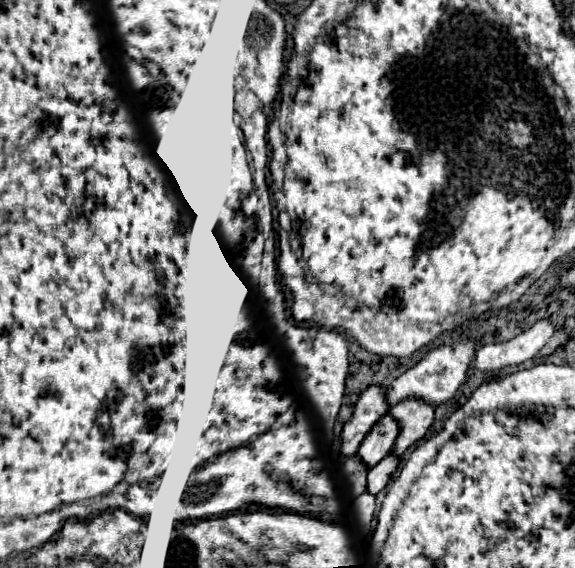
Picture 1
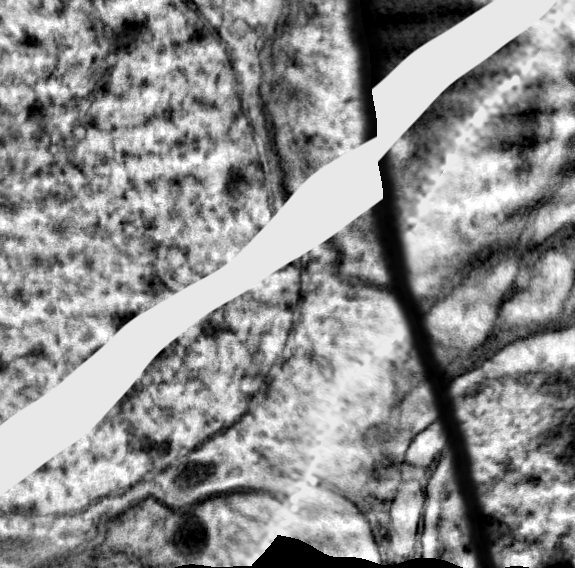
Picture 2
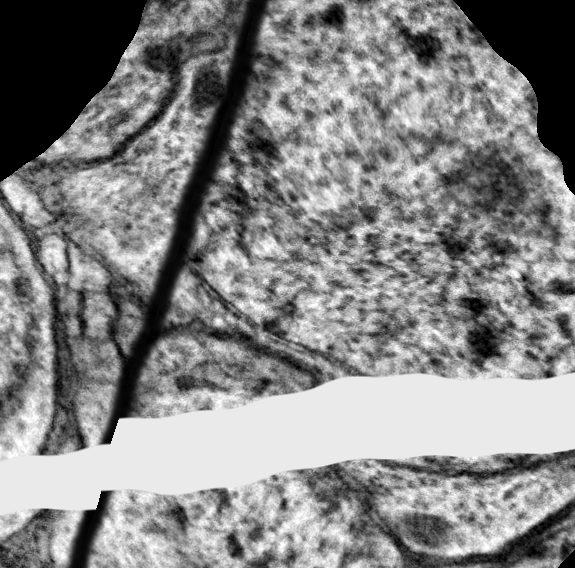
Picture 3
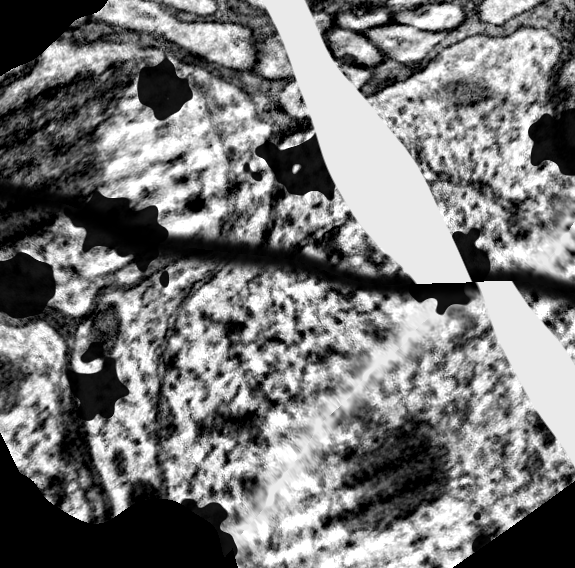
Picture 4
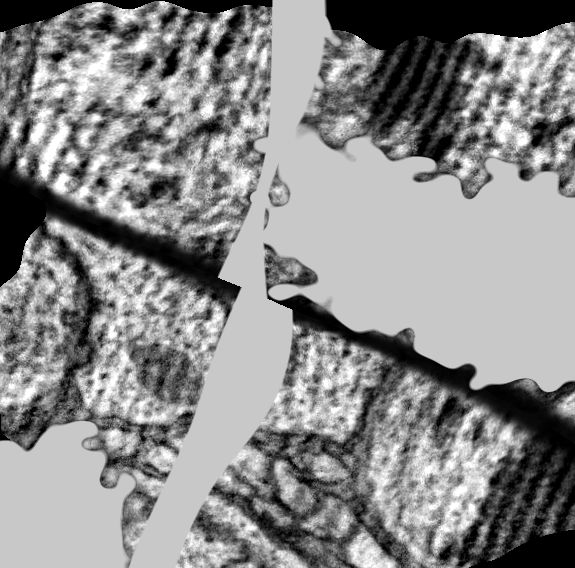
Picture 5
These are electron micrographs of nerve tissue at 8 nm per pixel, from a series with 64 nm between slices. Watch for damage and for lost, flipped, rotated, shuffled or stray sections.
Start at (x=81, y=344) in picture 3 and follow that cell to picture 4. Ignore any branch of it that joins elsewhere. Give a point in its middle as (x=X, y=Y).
(x=276, y=53)

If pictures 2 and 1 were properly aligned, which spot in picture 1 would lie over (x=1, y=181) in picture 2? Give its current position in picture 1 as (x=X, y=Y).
(x=13, y=206)

